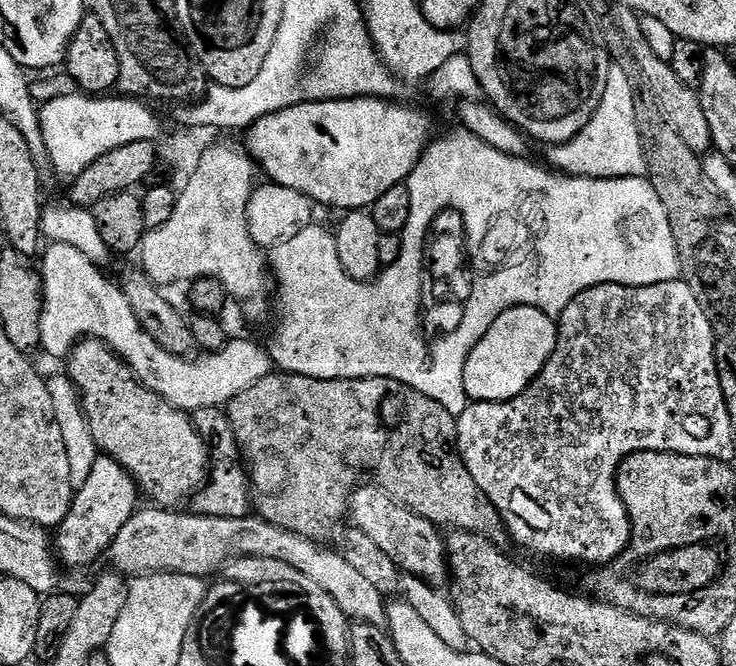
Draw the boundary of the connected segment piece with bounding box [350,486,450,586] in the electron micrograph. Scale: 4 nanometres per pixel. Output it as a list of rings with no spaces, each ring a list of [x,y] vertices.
[[[371,486],[372,488],[363,487],[357,487],[353,491],[350,501],[350,520],[354,527],[362,530],[379,549],[384,550],[397,565],[401,573],[409,576],[417,576],[420,580],[425,580],[425,582],[433,586],[443,585],[443,580],[445,583],[449,579],[450,569],[446,559],[446,540],[442,535],[441,529],[426,518],[414,514],[404,504],[399,504],[383,488],[379,486]]]

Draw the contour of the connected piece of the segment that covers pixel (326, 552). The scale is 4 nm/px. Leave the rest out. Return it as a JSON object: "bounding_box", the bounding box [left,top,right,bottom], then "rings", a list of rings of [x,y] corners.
{"bounding_box":[110,506,388,628],"rings":[[[155,506],[141,507],[122,526],[118,538],[110,549],[111,567],[128,578],[154,572],[173,572],[208,578],[211,572],[219,573],[229,560],[240,556],[274,558],[294,566],[298,574],[306,574],[338,602],[342,614],[357,624],[373,624],[384,628],[388,623],[386,596],[369,583],[356,567],[339,556],[331,547],[323,548],[315,539],[267,524],[259,516],[246,518],[210,518],[198,516],[191,510],[169,510]]]}

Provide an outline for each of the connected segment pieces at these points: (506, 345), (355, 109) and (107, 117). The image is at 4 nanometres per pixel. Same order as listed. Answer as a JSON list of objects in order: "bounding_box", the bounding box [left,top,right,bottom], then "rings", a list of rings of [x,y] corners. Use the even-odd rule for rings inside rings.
[{"bounding_box":[464,306,557,401],"rings":[[[514,306],[486,330],[482,342],[466,358],[464,385],[469,401],[509,400],[532,386],[556,345],[557,321],[534,306]]]},{"bounding_box":[246,96,434,210],"rings":[[[359,96],[353,100],[310,100],[302,104],[293,104],[290,108],[284,108],[280,112],[272,112],[268,116],[263,116],[260,120],[251,124],[251,127],[247,129],[246,135],[248,135],[248,144],[246,143],[246,151],[249,156],[252,157],[253,161],[262,169],[263,175],[264,172],[269,181],[273,184],[281,184],[286,186],[290,190],[298,190],[298,194],[308,197],[312,201],[313,205],[320,206],[320,204],[329,204],[332,208],[344,208],[343,210],[368,210],[371,209],[371,206],[374,202],[378,202],[378,198],[382,198],[382,194],[386,194],[386,190],[390,190],[390,186],[395,184],[403,184],[408,179],[408,175],[414,170],[414,166],[420,160],[421,154],[424,152],[424,149],[428,147],[430,141],[433,139],[434,133],[432,133],[432,120],[424,112],[419,112],[416,108],[407,108],[404,104],[396,104],[400,102],[393,102],[388,98],[377,98],[375,96]]]},{"bounding_box":[41,92,162,180],"rings":[[[75,92],[41,105],[41,130],[53,171],[70,180],[119,146],[144,140],[155,143],[158,140],[162,124],[147,103],[135,97],[114,97]]]}]

